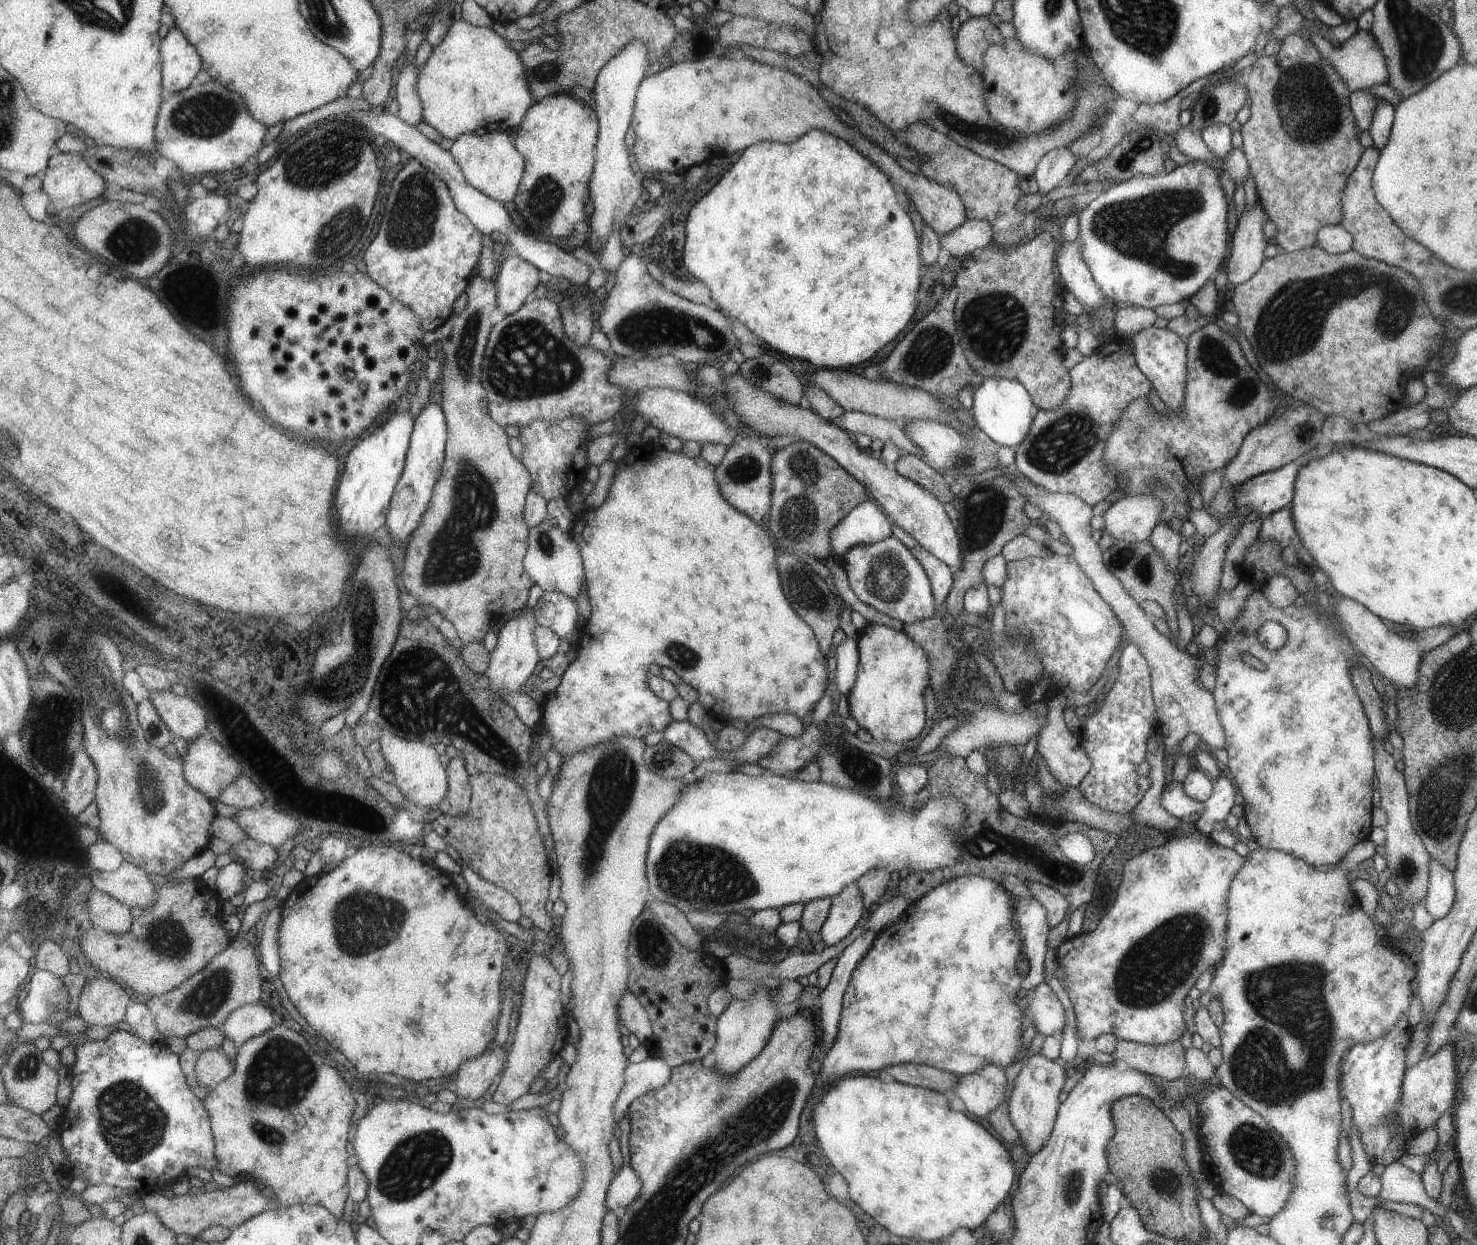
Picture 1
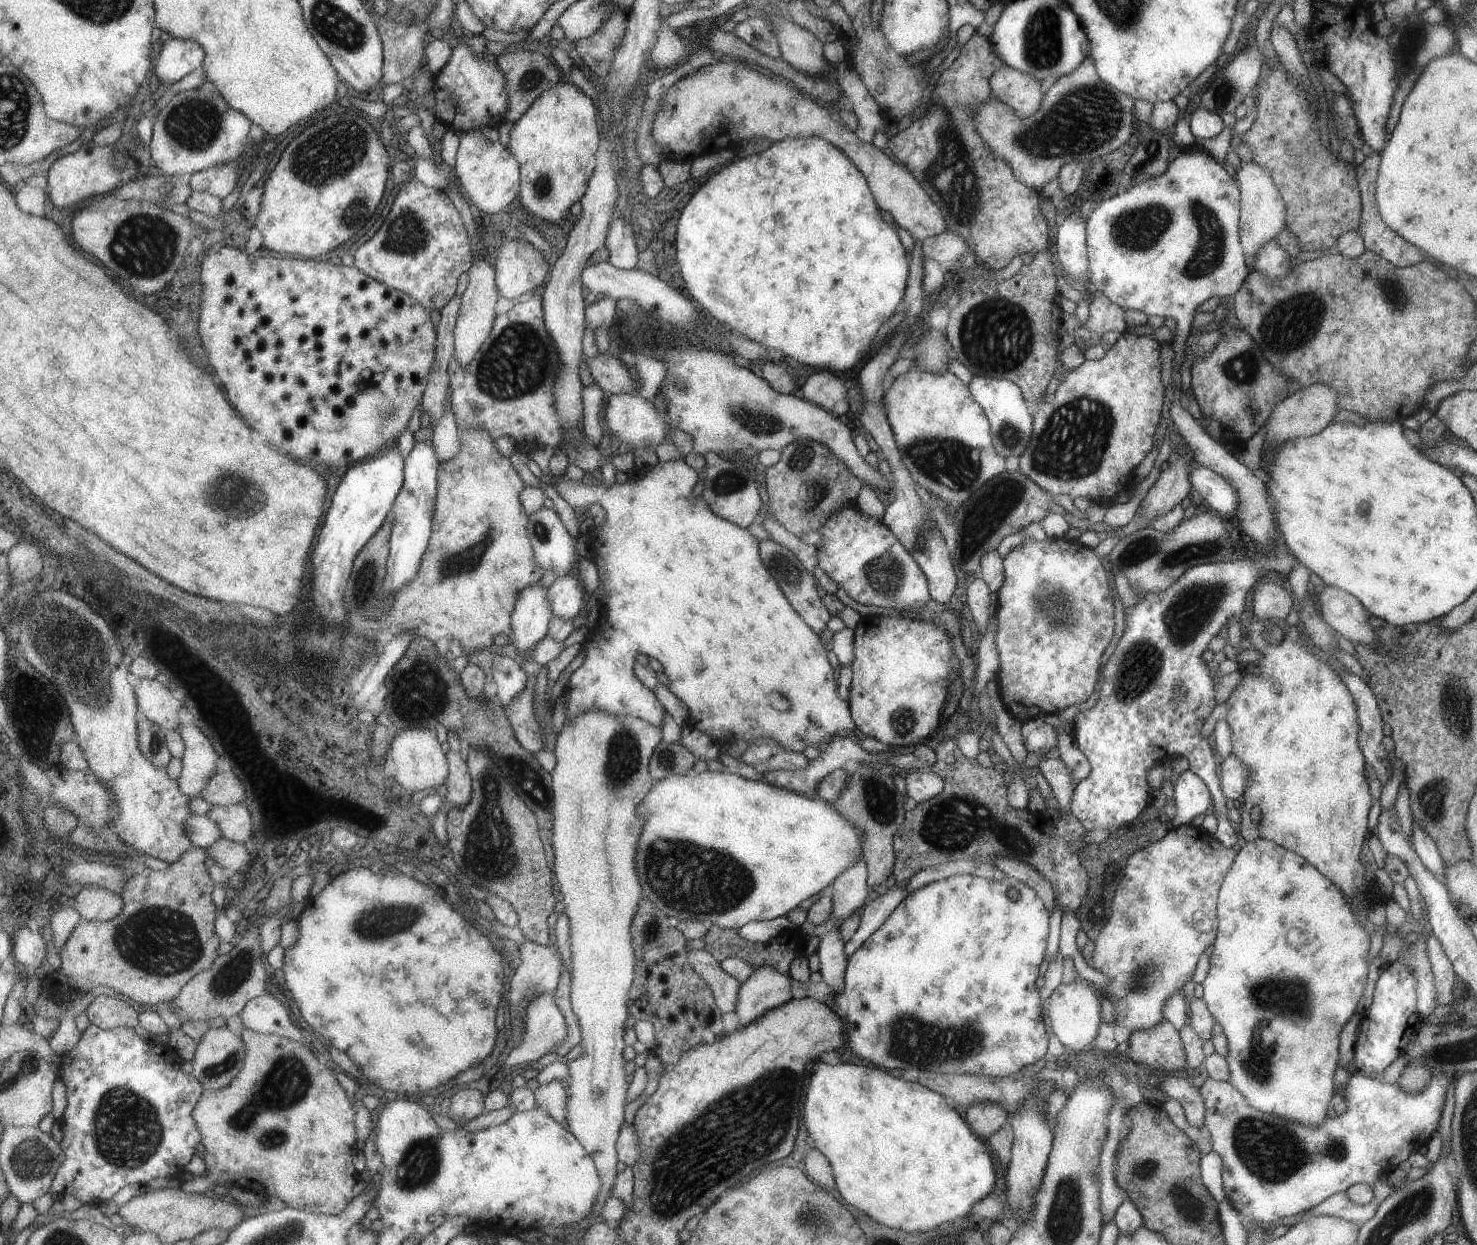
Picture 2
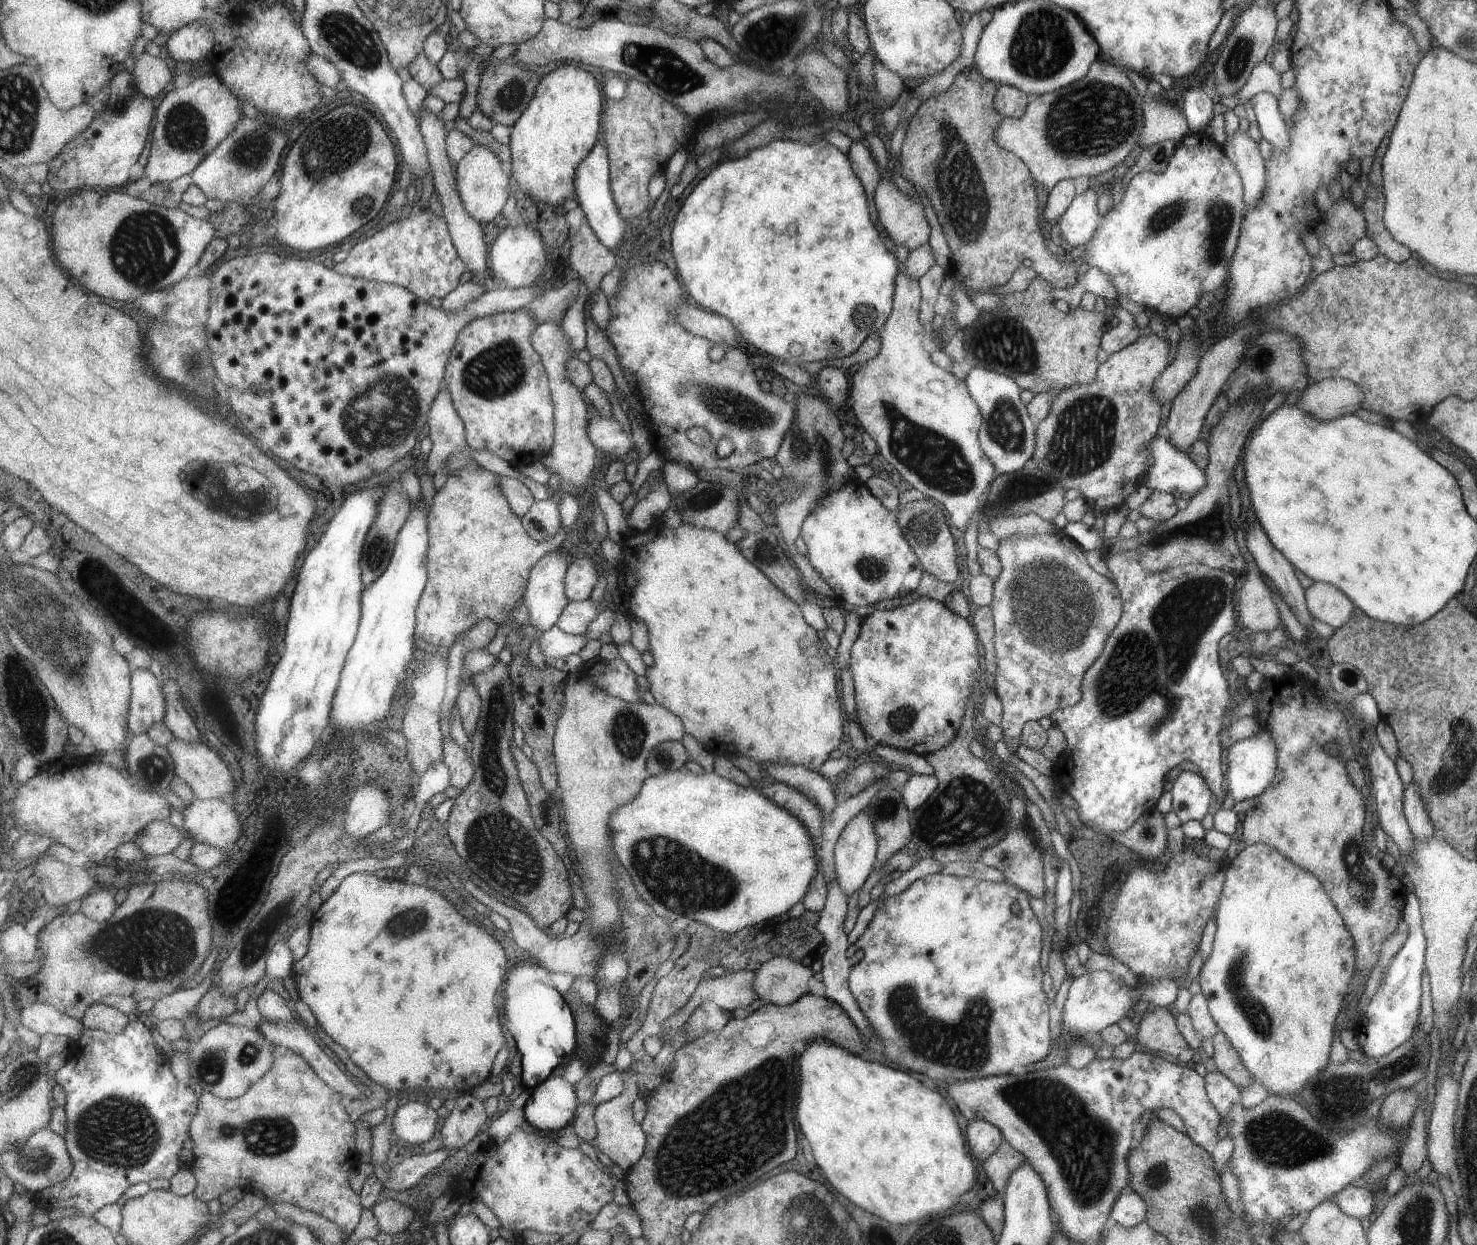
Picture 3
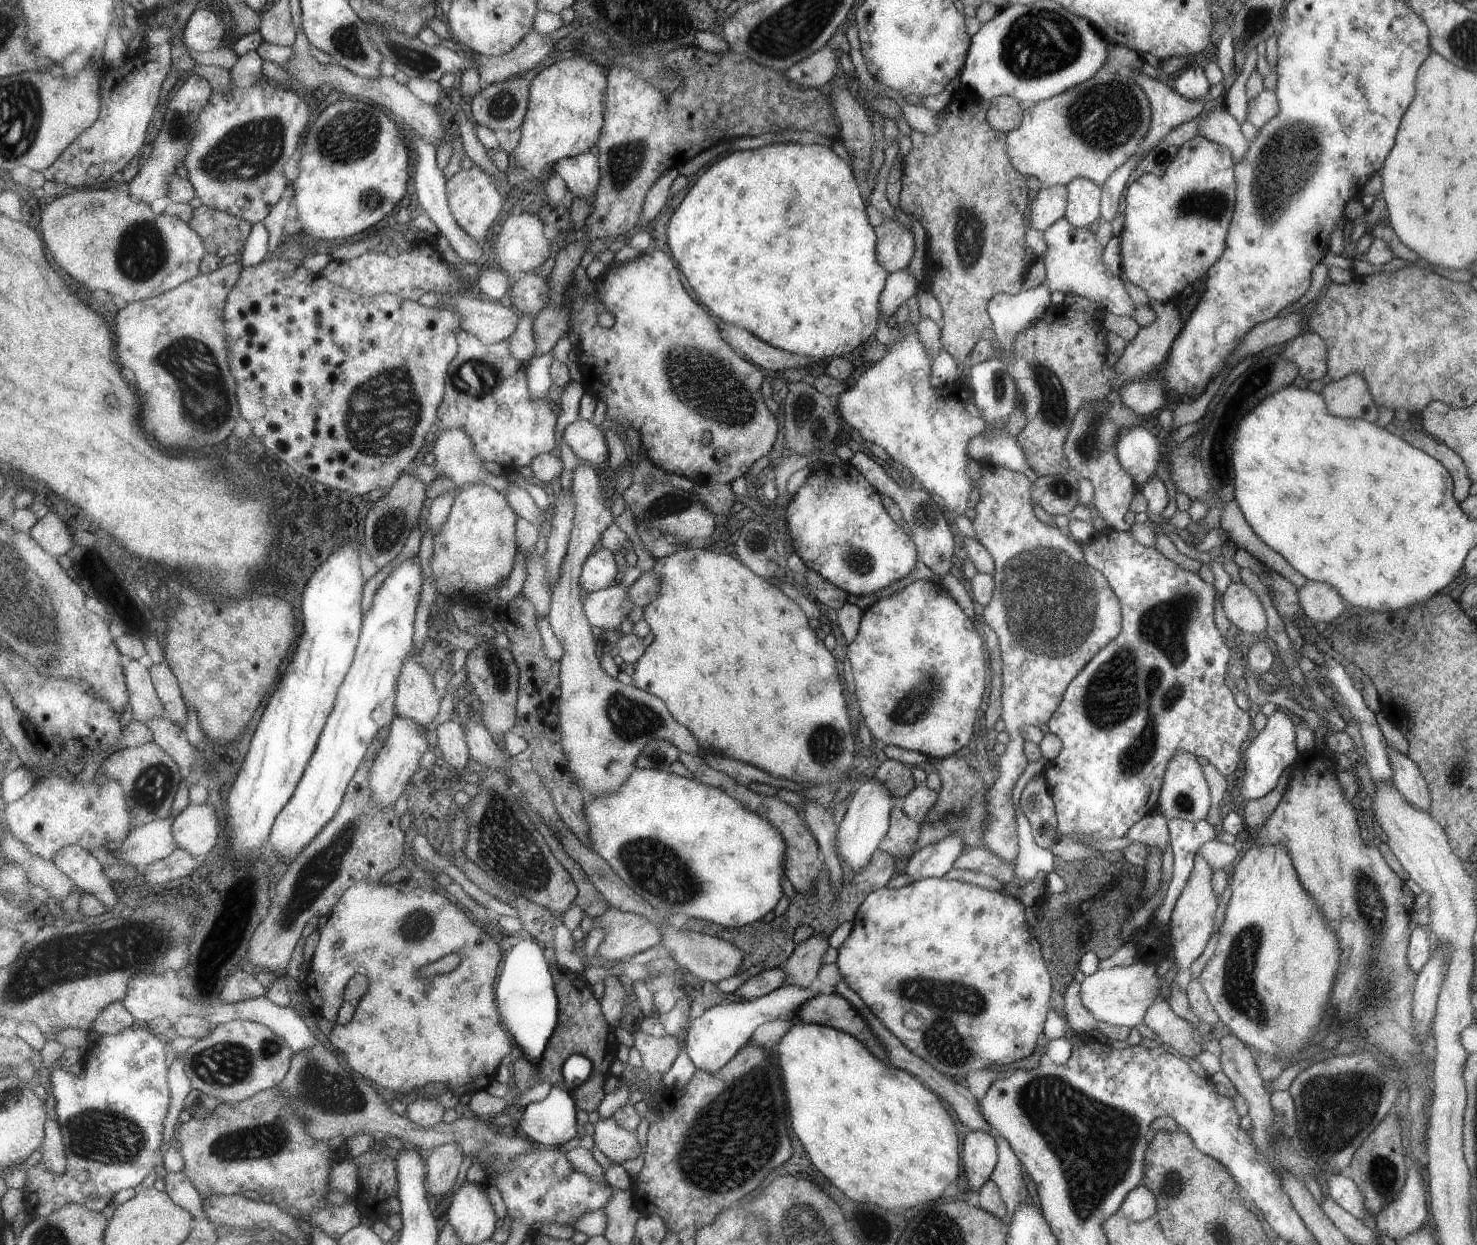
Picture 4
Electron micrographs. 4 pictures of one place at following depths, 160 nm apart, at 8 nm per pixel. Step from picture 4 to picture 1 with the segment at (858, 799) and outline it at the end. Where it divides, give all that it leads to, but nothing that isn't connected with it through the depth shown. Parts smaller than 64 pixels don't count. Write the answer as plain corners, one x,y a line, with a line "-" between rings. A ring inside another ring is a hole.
856,882
846,884
839,893
831,897
832,906
823,926
819,930
825,947
845,937
865,913

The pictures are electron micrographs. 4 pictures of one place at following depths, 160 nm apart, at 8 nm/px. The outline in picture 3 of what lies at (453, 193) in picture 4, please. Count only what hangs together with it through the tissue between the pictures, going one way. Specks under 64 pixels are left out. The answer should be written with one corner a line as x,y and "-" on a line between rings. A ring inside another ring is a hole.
476,144
473,150
468,152
467,156
456,166
457,186
464,205
481,224
501,217
501,210
507,204
509,193
515,186
513,177
503,172
501,164
499,156
493,152
493,149

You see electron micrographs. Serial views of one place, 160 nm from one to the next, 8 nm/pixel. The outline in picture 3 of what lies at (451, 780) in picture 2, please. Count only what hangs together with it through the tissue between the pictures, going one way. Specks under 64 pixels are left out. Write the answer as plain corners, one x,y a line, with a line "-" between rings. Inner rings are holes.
450,735
444,739
443,761
452,772
451,786
465,790
476,775
472,757
467,754
467,747
461,748

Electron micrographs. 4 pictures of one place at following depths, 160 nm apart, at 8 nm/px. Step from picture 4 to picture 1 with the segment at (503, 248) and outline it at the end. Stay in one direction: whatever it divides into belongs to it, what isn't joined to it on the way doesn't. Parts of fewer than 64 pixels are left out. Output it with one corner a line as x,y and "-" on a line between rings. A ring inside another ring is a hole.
520,255
508,256
500,265
497,279
498,306
506,315
517,312
533,296
544,274

